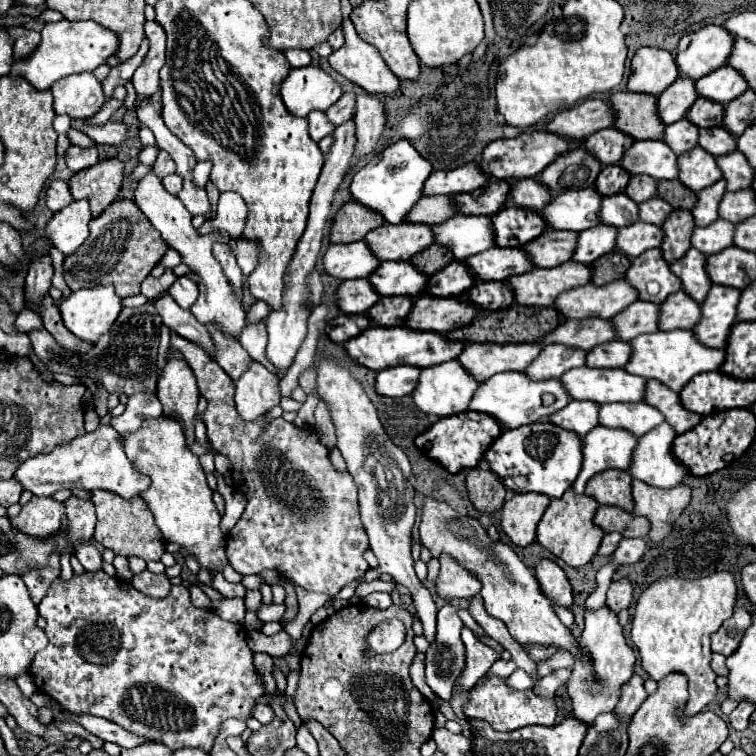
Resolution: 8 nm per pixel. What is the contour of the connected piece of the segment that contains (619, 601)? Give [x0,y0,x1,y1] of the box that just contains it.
[606,579,632,613]

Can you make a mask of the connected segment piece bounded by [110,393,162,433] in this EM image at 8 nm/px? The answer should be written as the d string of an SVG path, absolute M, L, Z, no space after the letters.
M132 395L128 399L126 411L120 417L110 419L110 425L118 431L118 433L126 433L126 431L136 431L144 419L156 419L162 415L162 405L156 399L156 395Z

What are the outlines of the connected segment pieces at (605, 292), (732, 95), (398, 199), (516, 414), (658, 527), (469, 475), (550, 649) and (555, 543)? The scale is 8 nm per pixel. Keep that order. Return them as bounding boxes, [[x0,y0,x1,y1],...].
[[556,279,638,319],[696,67,748,105],[350,139,430,225],[468,371,570,431],[632,481,690,543],[466,467,508,513],[526,645,557,663],[536,489,604,567]]

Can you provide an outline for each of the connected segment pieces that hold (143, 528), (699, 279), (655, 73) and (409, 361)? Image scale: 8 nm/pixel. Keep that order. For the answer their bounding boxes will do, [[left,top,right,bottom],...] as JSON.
[[90,491,164,561],[670,247,712,303],[628,47,678,95],[344,327,464,371]]

